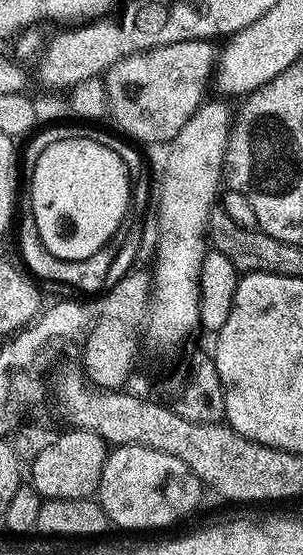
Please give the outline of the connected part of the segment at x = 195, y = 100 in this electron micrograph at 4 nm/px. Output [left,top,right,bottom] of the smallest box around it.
[106,40,218,146]

